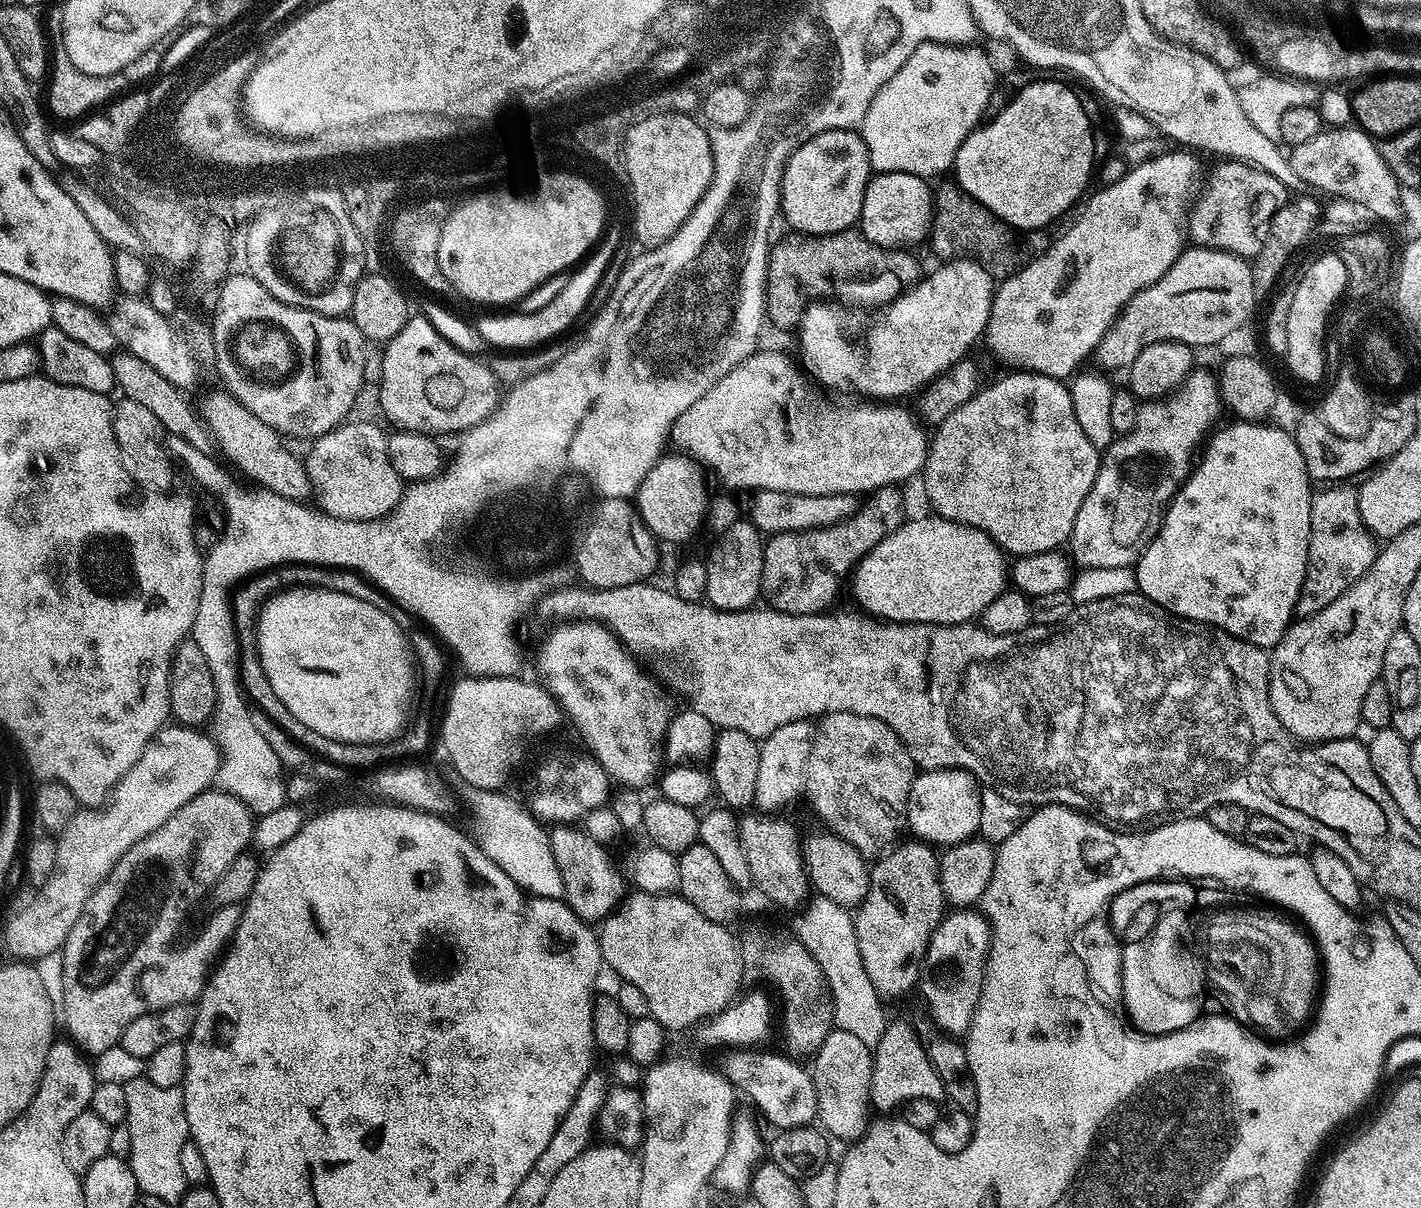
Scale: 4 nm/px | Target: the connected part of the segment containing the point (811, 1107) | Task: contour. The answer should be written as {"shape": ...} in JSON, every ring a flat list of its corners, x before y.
{"shape":[[751,1048,751,1049,737,1049,734,1053,731,1053,730,1062,727,1066,724,1066,724,1073,729,1078,733,1087,744,1097,749,1098,749,1100,755,1104,755,1106,760,1110,761,1114,772,1124,775,1129,796,1129,807,1127,811,1125,817,1119,817,1091,815,1090,815,1084,812,1079,811,1073,805,1068,805,1070,792,1059,778,1054,776,1052,764,1052,765,1049,762,1048]]}

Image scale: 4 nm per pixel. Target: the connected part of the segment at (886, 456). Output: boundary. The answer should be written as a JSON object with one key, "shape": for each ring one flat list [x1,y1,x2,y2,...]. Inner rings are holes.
{"shape":[[763,350,753,352,738,366,734,366,734,370,730,370,730,374,718,378,718,382,714,382,714,386,710,386,710,390,706,390,706,394,702,394,702,398,698,398,698,402,694,402,694,406,682,410,680,417,672,423,670,429,671,443,673,440,681,448,677,449,691,457,701,469,707,470,706,468,709,468,725,484,723,487,728,490,734,490,732,488,752,488,751,490,756,492,782,490,786,494,850,494,856,496,861,494,860,492,871,494,877,488,903,485,903,480,910,479,915,472,917,475,923,469,928,460,930,436,929,433,924,433,924,428,920,425,922,420,919,415,911,416,906,409,900,408,904,406,897,406,892,402,876,402,869,405,870,408,830,408,820,404,808,397,808,392,804,389,804,382,800,378,801,373,798,371,794,360,793,364,790,357,783,356,780,352,763,352]]}

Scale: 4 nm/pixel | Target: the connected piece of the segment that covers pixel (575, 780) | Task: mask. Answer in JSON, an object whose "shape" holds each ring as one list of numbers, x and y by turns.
{"shape":[[552,756,540,764,536,772,536,793,532,796,530,811,541,822,567,823,583,821,584,815,609,803,610,775,595,756]]}

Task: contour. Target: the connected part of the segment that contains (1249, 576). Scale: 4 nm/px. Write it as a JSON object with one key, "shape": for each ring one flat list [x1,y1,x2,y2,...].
{"shape":[[1237,419,1234,423,1213,431,1207,437,1194,467,1184,479,1184,483,1172,495,1168,507,1164,509,1164,518,1160,521,1160,529,1156,536,1140,553,1134,565,1136,587,1150,602,1165,608,1171,616,1181,616,1183,620,1193,620,1199,624,1207,624,1209,628,1230,634,1234,638,1244,640,1265,650,1275,648,1286,634,1286,630,1294,622,1298,594,1302,590,1302,582,1306,578,1308,551,1310,550,1310,506,1312,505,1313,481,1308,479,1306,462,1302,462,1302,450,1298,450,1298,442,1291,431,1279,428,1270,422]]}

